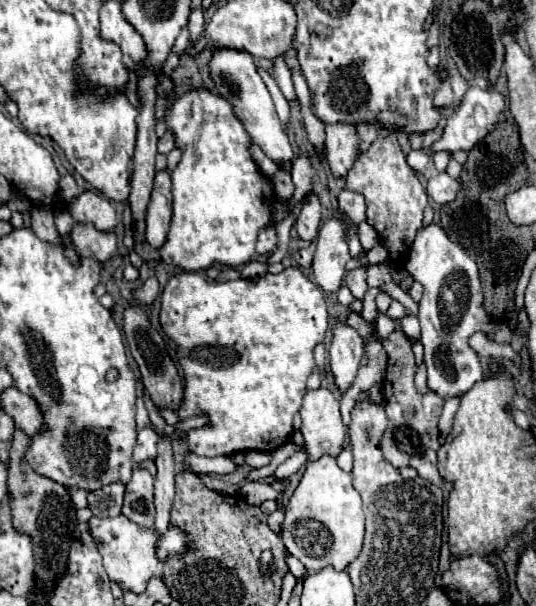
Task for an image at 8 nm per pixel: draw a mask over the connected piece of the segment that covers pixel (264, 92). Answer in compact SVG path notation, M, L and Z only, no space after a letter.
M217 48L217 50L213 50L207 66L209 66L209 76L211 76L213 84L215 84L215 92L233 106L235 116L241 120L241 124L245 126L245 130L251 136L251 140L255 144L259 144L261 150L271 160L279 162L285 170L291 170L293 150L291 150L287 134L281 128L281 122L277 118L275 104L273 104L273 100L269 96L269 90L265 86L261 74L257 72L255 58L249 52L245 52L245 50Z

